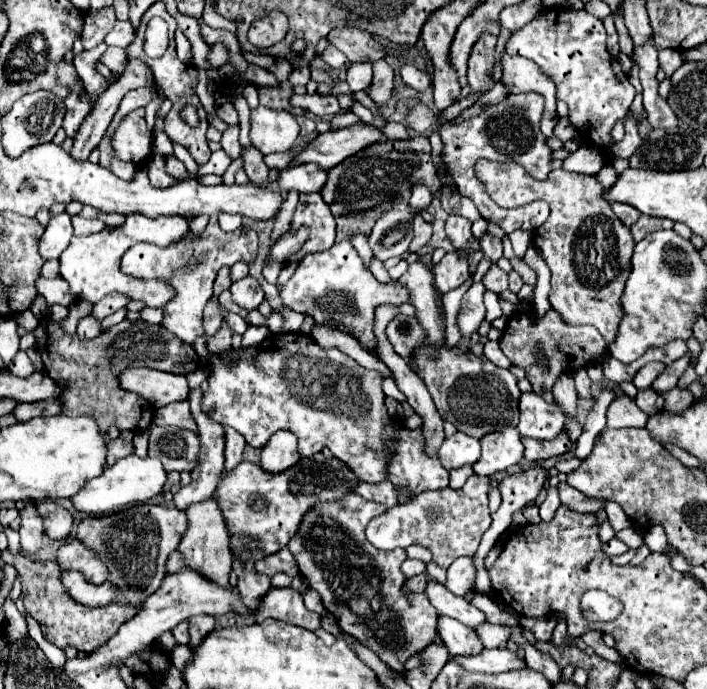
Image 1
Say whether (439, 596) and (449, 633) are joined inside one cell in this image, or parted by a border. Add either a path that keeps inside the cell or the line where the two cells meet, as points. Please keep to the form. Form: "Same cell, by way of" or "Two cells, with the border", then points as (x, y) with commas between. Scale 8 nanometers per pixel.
Two cells, with the border (439, 615), (455, 618), (456, 620), (462, 622), (462, 624), (465, 624), (466, 626), (469, 626), (470, 628), (474, 629)

